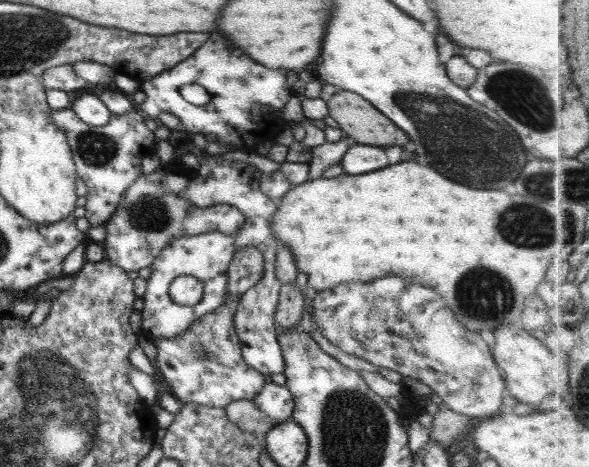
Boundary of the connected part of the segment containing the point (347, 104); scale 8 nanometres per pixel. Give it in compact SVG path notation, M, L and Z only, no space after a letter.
M340 91L327 97L328 117L332 117L346 137L360 145L384 149L384 145L404 145L408 137L363 97Z

